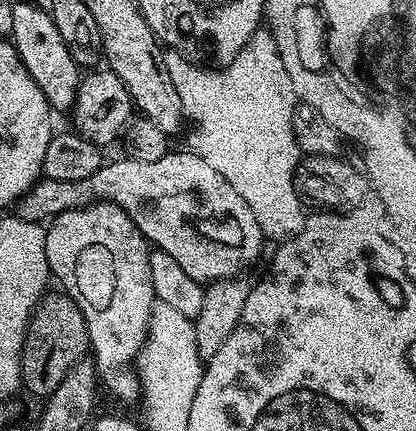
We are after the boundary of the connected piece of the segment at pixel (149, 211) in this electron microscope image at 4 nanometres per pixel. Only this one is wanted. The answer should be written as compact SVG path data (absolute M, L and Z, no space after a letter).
M171 150L159 162L139 162L132 158L113 160L102 163L91 178L79 182L59 182L58 180L40 179L30 192L26 192L19 201L19 215L23 220L38 222L52 221L60 212L72 208L82 208L85 204L94 202L112 202L118 204L124 212L135 222L138 230L145 235L153 248L163 250L179 262L181 269L202 286L208 286L214 280L241 274L252 260L261 256L263 237L259 230L259 222L255 222L255 214L247 210L247 202L235 194L231 182L223 178L203 158L188 150Z

